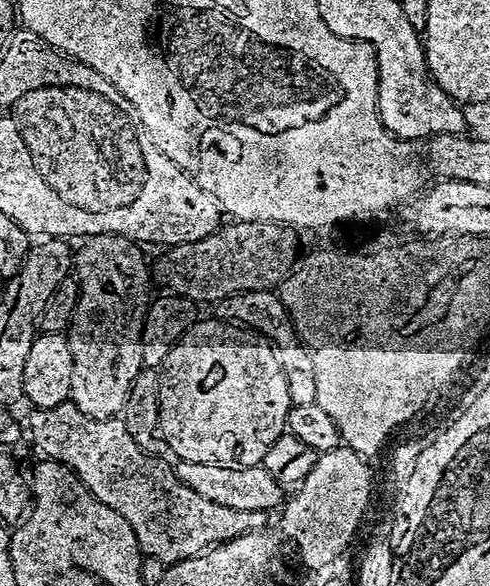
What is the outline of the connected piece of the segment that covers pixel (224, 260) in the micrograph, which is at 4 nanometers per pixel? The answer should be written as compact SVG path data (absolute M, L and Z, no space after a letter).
M233 220L228 224L225 224L219 231L211 233L206 239L198 239L194 243L173 245L165 252L168 254L160 261L160 277L172 288L169 290L175 296L186 297L189 301L197 303L203 303L203 301L219 303L228 297L246 291L275 290L297 268L297 230L287 225L276 225L273 221Z

